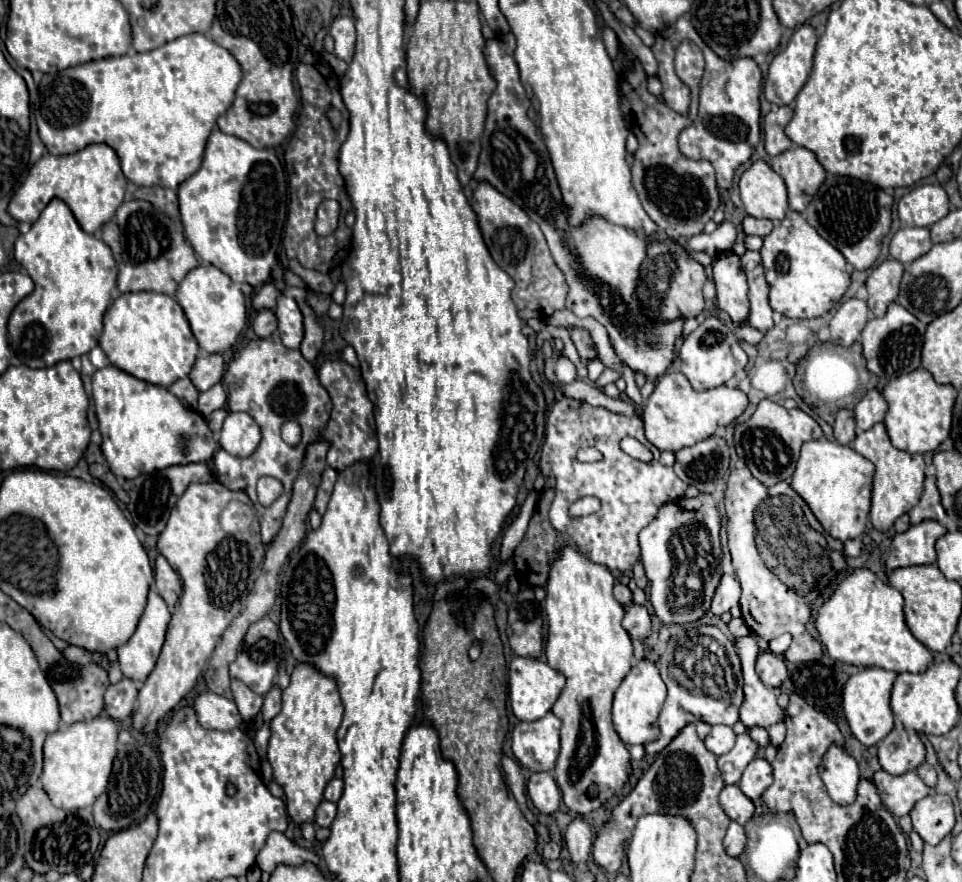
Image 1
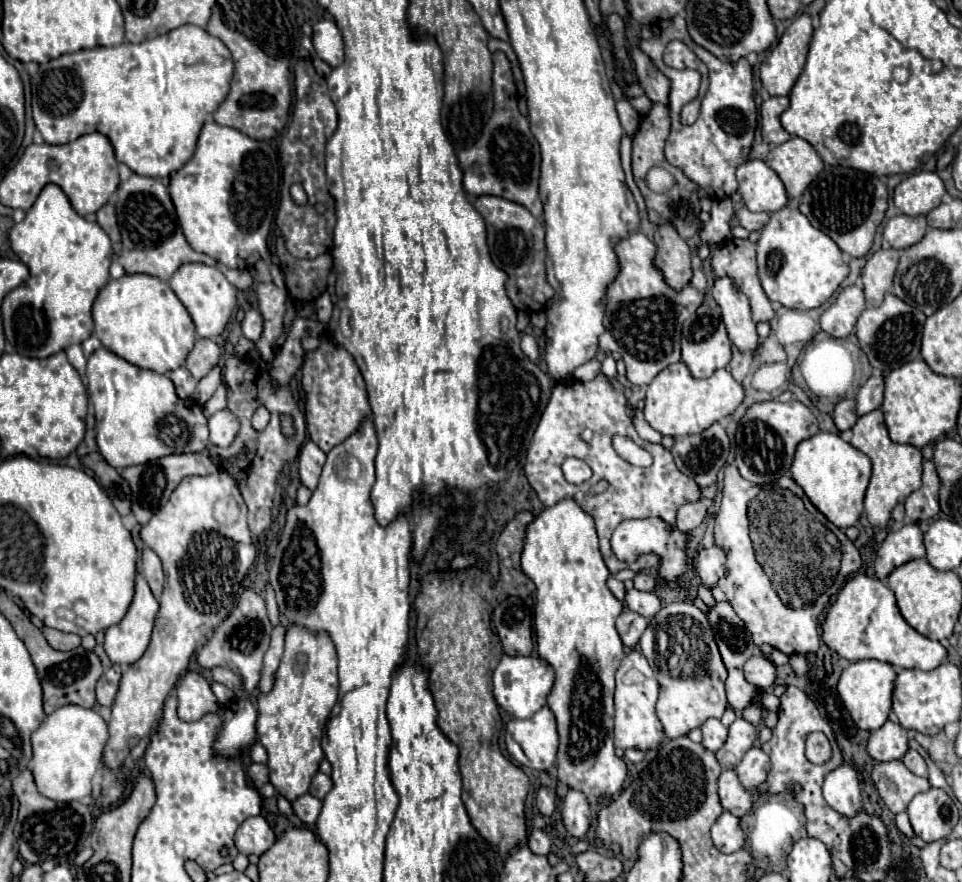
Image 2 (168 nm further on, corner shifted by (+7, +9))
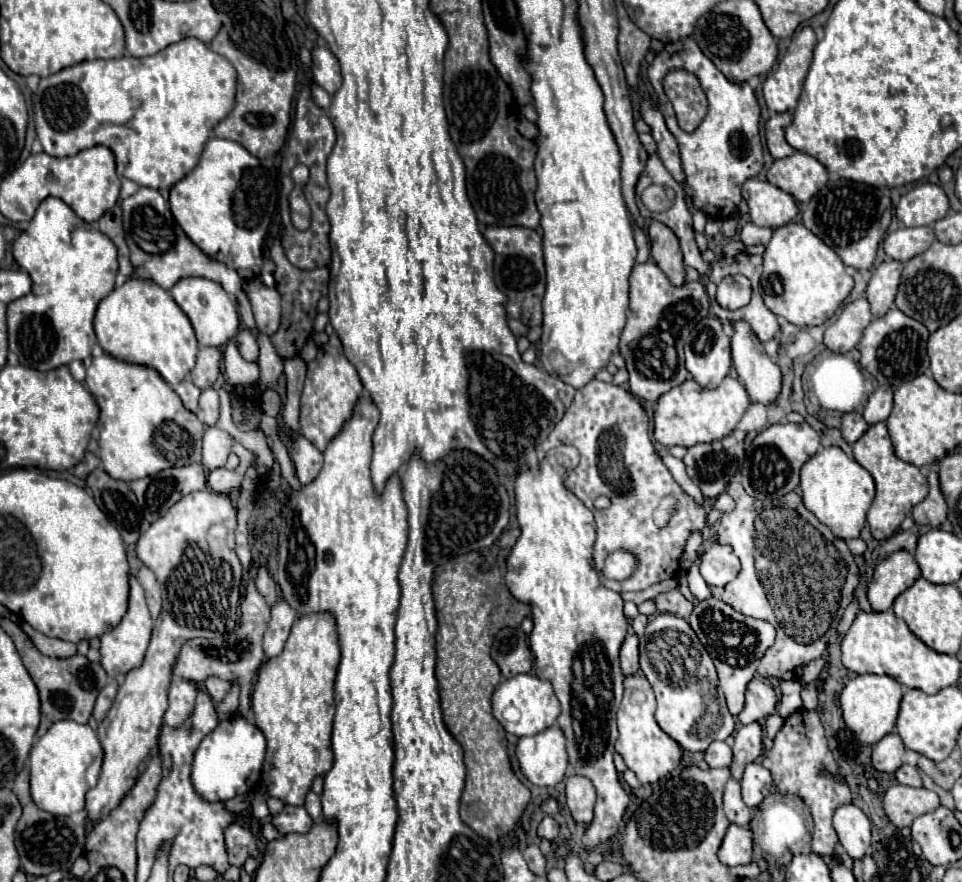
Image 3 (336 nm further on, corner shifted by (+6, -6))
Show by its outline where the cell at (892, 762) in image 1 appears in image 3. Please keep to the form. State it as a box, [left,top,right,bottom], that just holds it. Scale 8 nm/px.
[872,733,904,773]

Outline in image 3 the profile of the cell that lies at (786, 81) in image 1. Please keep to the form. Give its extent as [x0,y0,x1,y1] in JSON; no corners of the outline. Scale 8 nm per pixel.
[764,27,816,111]

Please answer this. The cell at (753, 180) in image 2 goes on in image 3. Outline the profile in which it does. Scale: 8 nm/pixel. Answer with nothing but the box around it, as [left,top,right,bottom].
[742,179,798,229]

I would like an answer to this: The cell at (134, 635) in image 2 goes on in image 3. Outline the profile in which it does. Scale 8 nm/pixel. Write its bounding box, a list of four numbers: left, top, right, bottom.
[100,575,152,677]

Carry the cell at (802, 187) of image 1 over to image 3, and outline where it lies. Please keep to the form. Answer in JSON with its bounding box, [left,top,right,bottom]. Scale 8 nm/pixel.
[768,151,828,203]

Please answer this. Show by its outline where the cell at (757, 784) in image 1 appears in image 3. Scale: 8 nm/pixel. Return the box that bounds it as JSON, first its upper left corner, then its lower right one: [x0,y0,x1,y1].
[742,763,772,807]

